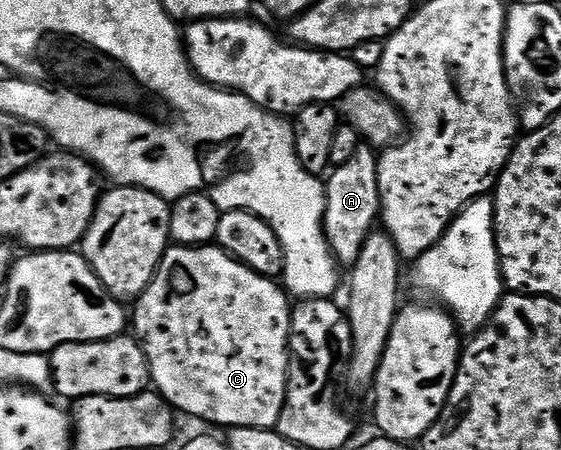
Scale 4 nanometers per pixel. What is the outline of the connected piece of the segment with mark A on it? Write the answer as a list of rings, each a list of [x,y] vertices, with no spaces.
[[[368,145],[357,147],[344,165],[332,168],[325,183],[325,236],[338,264],[345,269],[352,268],[353,263],[359,261],[363,241],[367,241],[375,229],[381,214],[378,158],[374,148]]]

